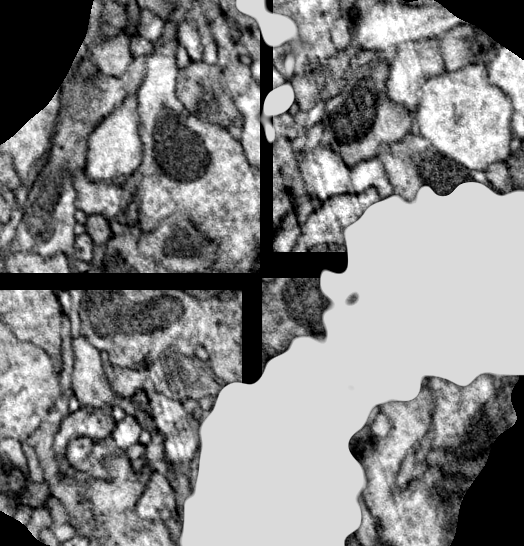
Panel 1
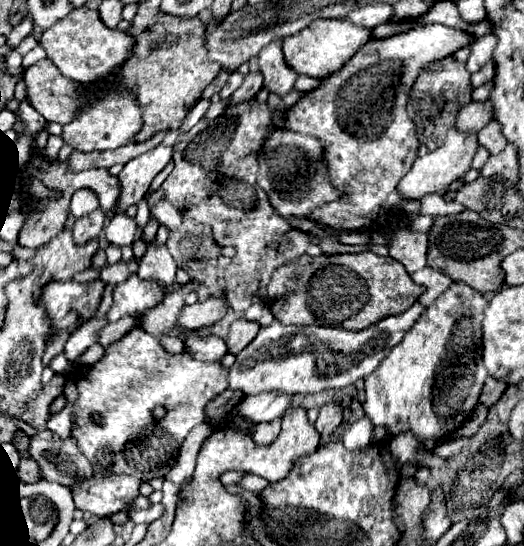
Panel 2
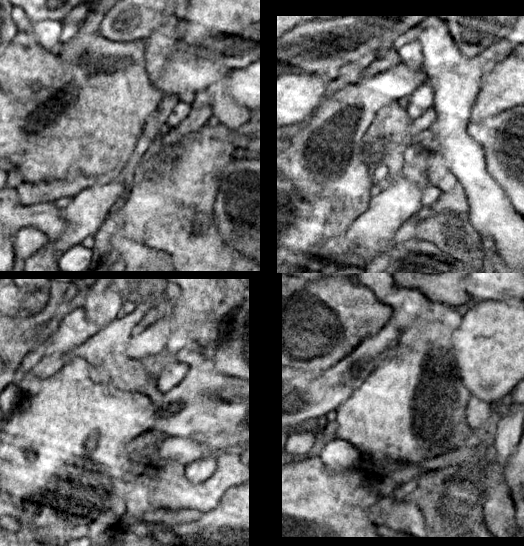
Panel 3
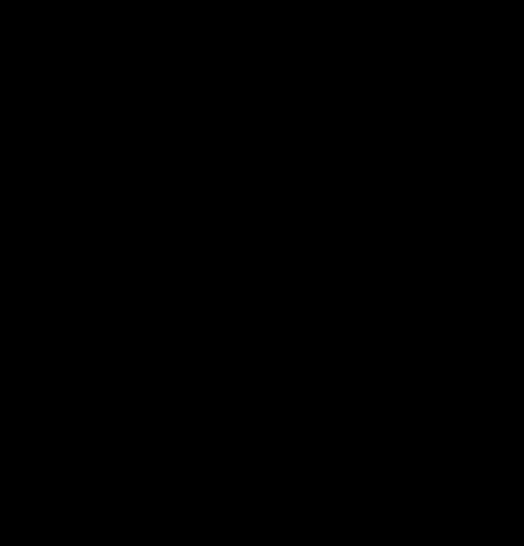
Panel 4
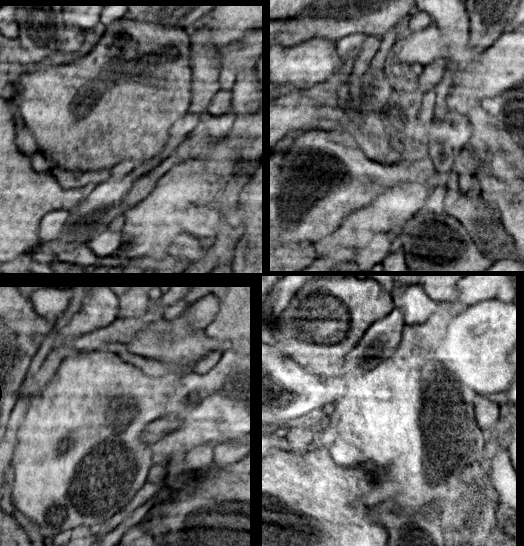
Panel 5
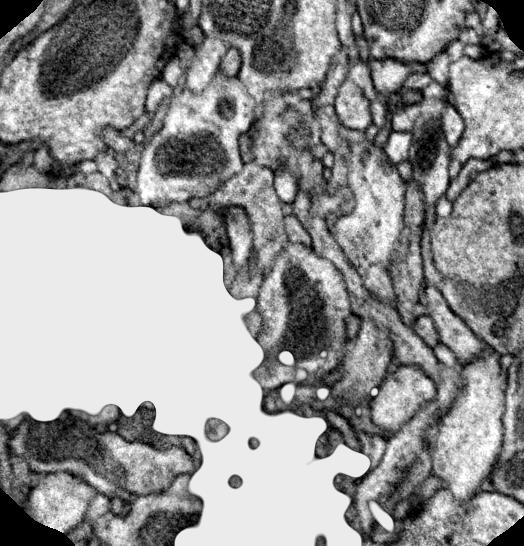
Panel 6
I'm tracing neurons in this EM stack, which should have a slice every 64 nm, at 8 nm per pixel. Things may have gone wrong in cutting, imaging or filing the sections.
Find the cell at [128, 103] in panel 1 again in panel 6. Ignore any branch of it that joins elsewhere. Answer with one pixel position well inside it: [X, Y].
[407, 390]

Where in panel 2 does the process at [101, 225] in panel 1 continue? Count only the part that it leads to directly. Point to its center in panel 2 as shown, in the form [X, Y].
[253, 83]

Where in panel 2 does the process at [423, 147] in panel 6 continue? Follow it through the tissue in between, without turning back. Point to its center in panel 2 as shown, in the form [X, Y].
[135, 178]

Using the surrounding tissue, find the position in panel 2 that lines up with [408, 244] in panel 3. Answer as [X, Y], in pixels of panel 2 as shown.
[449, 211]

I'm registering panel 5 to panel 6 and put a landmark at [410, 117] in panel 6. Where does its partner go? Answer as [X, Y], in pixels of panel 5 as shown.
[75, 255]

